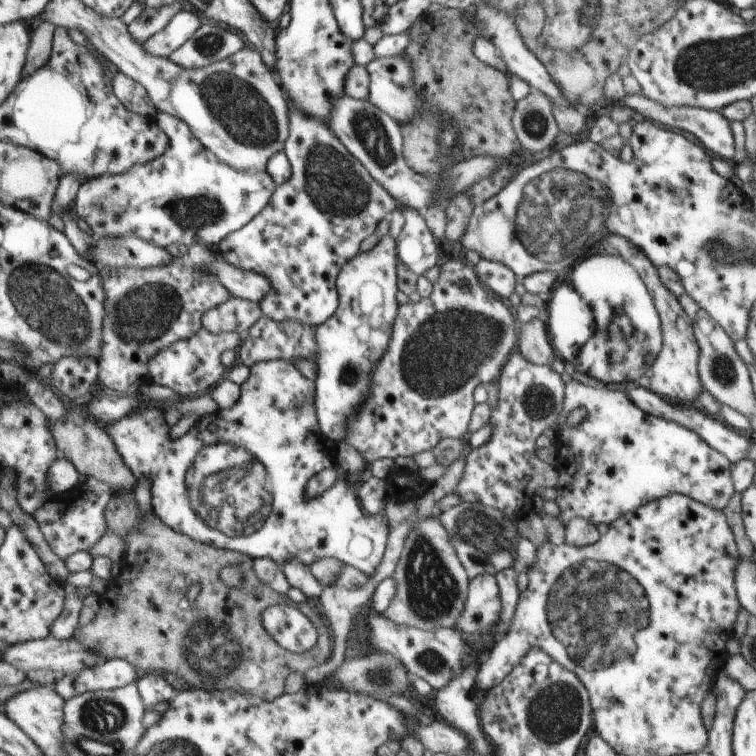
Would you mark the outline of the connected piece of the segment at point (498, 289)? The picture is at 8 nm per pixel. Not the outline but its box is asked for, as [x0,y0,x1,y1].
[474,259,518,299]

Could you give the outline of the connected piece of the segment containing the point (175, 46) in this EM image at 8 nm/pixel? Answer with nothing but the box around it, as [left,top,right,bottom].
[144,10,201,58]

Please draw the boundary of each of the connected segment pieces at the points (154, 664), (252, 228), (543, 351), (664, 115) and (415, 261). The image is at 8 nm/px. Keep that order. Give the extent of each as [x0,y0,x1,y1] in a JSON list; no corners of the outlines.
[[74,491,331,701],[216,90,393,327],[517,319,556,365],[622,94,738,163],[394,206,438,275]]

